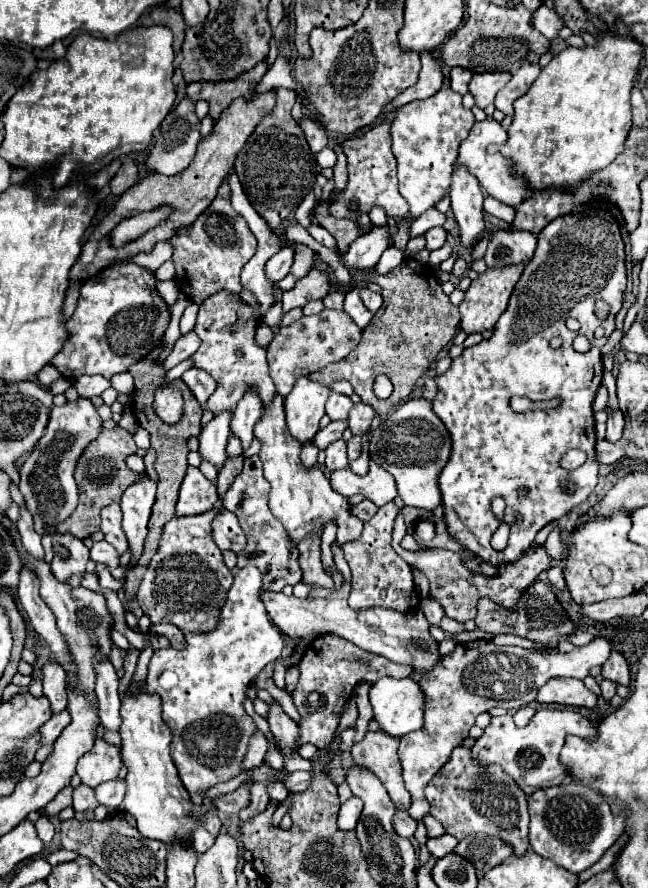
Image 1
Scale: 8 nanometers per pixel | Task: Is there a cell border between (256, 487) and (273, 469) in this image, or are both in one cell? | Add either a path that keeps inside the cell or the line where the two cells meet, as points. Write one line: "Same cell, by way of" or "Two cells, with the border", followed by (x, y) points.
Two cells, with the border (258, 455), (262, 462), (265, 480), (268, 480), (268, 483), (270, 483), (269, 508), (276, 516), (276, 519), (283, 523), (284, 531), (288, 532)

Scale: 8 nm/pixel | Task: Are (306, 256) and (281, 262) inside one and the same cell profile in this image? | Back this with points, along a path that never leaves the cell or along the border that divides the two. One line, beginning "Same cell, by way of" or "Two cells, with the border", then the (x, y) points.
Two cells, with the border (275, 284), (285, 278), (290, 272), (291, 264), (293, 264), (294, 260), (294, 248), (291, 248), (290, 245)

